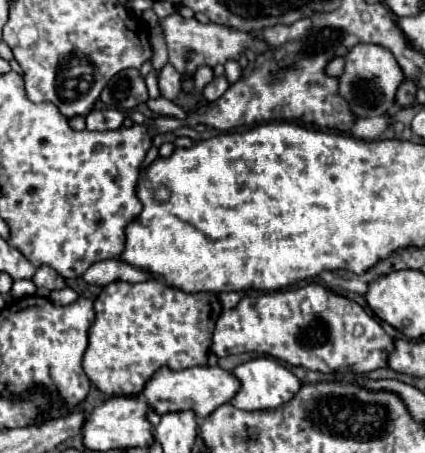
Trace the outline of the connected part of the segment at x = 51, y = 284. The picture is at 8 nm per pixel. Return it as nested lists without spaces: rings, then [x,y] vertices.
[[[40,266],[36,270],[32,282],[38,288],[48,288],[48,290],[62,290],[62,288],[66,288],[66,280],[56,270],[50,270],[48,266]]]

